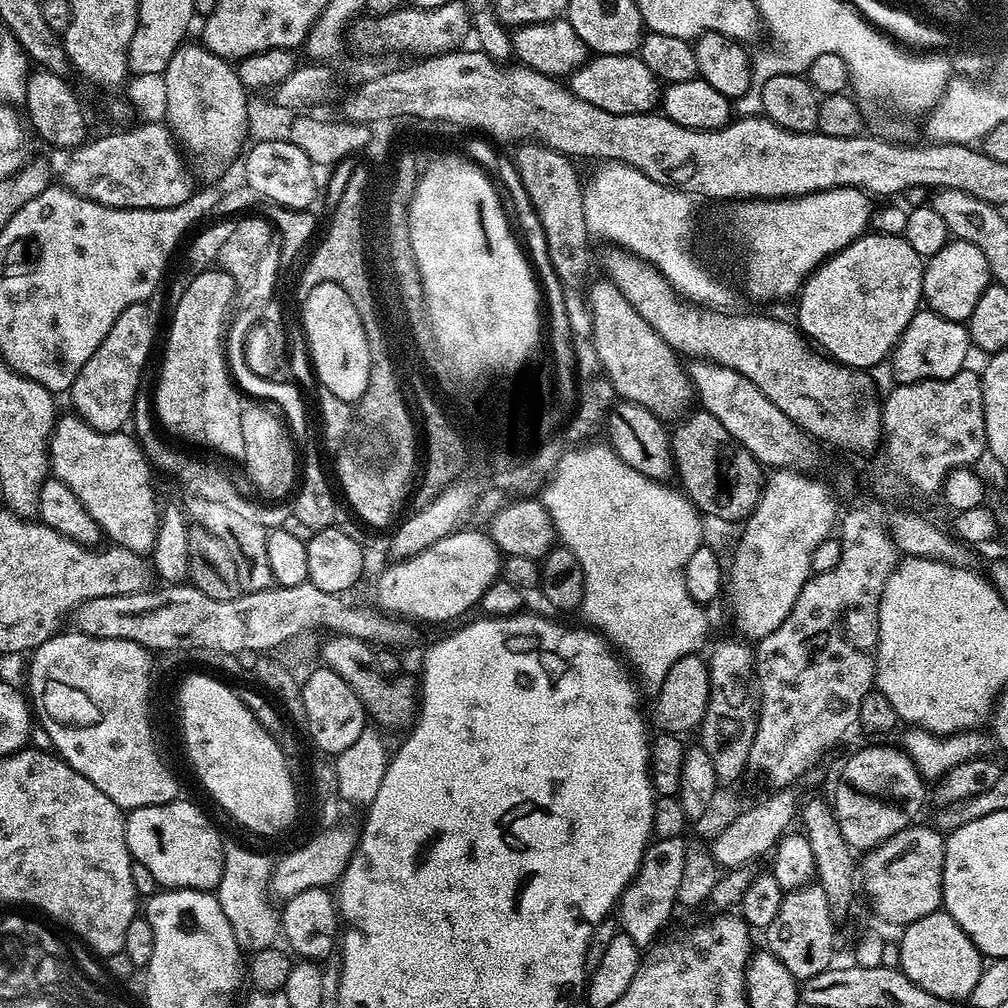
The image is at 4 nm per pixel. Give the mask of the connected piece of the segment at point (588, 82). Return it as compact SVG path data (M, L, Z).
M636 54L593 55L587 63L572 72L570 87L575 96L614 113L650 112L662 100L661 81Z

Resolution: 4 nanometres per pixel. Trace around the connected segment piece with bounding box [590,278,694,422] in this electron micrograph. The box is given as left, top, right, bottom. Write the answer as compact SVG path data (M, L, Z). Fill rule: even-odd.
M601 278L590 292L590 300L592 302L592 344L596 347L596 356L602 366L600 368L613 384L617 397L629 404L641 404L643 408L649 408L654 415L665 422L683 417L693 407L691 404L694 404L694 385L689 369L680 365L681 357L676 349L652 328L650 322L634 308L622 294L622 290L618 290L618 286L611 280Z

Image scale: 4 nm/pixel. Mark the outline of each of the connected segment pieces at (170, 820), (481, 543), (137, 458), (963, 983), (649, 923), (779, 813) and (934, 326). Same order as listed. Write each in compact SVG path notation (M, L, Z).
M165 799L161 804L146 804L131 809L124 821L126 846L133 860L142 862L150 874L154 874L157 885L165 889L198 888L212 890L217 887L223 874L225 841L220 841L220 832L208 821L208 816L196 804L188 800Z
M464 531L451 532L446 538L434 542L434 546L414 554L409 560L389 563L389 568L380 576L379 603L389 611L409 617L416 616L420 620L429 620L432 624L440 624L443 620L456 620L463 612L470 611L472 607L476 608L487 588L501 575L502 553L487 531Z
M75 414L61 415L50 437L50 472L73 490L96 520L101 533L112 539L109 541L113 545L148 554L155 546L162 515L161 509L156 509L156 492L152 489L154 472L137 441L131 435L124 435L123 431L100 432Z
M937 910L926 914L926 918L918 918L901 932L904 932L898 936L901 972L938 998L964 1002L971 997L982 971L982 957L949 912Z
M676 836L658 838L649 843L636 877L624 889L624 895L618 902L621 931L641 948L647 947L660 934L658 932L671 916L673 908L676 908L687 847L687 841Z
M784 786L773 796L768 796L765 800L760 800L757 804L749 806L745 812L740 812L720 833L716 836L716 841L710 844L710 849L716 863L721 869L737 868L743 864L755 861L756 857L765 853L767 855L779 844L781 836L789 831L788 828L798 816L798 803L796 796L791 791L791 787Z
M917 310L907 320L890 353L892 372L900 382L942 380L965 367L970 341L967 327L959 320L948 320L931 310Z

